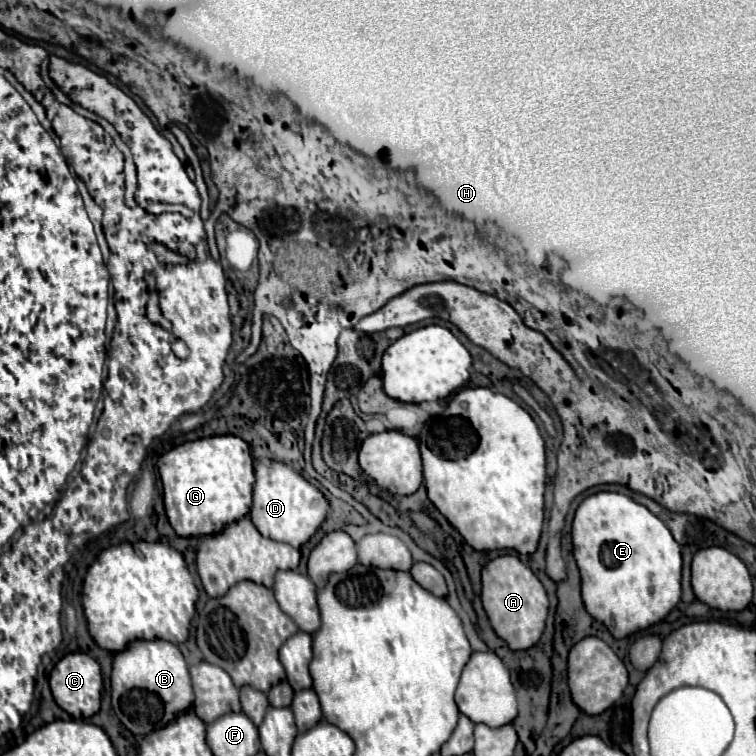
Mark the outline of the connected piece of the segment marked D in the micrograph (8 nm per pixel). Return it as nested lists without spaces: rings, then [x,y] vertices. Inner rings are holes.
[[[254,461],[254,503],[250,511],[250,519],[256,525],[256,529],[274,541],[282,541],[294,547],[300,547],[306,543],[316,529],[326,519],[328,501],[326,497],[310,485],[300,473],[296,473],[292,467],[272,461],[270,465],[264,465],[262,461]]]

